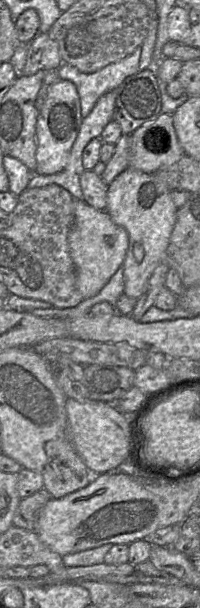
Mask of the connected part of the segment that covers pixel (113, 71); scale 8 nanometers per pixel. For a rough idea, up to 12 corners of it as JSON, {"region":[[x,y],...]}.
{"region":[[141,46],[93,73],[70,64],[59,78],[75,84],[82,118],[103,94],[140,71]]}

